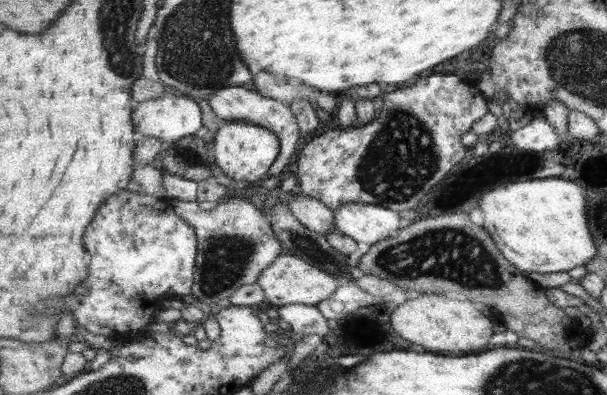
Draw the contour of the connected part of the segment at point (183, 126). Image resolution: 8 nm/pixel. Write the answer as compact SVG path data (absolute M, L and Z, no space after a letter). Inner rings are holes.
M172 90L160 98L135 103L133 121L138 135L154 136L169 145L185 136L196 134L203 125L203 112L198 98Z

